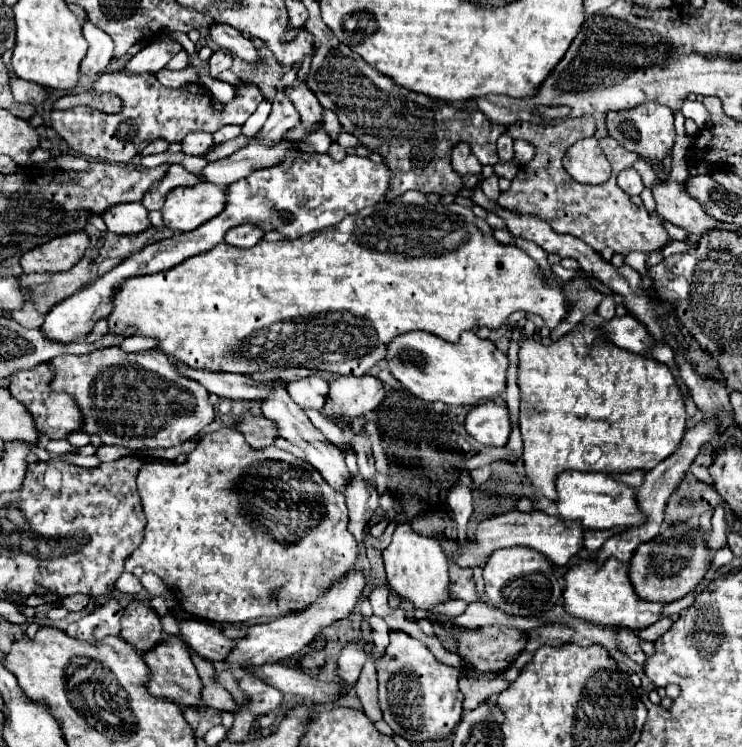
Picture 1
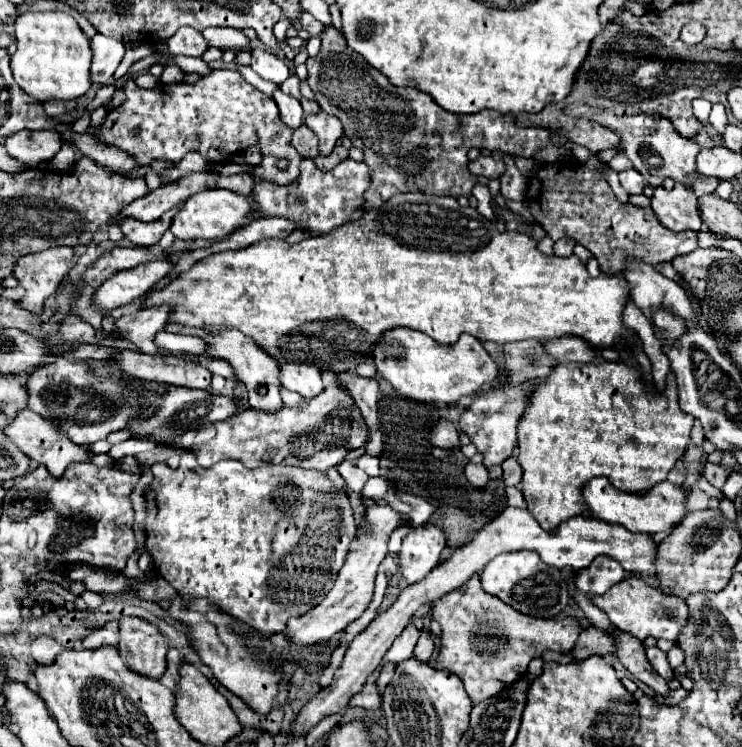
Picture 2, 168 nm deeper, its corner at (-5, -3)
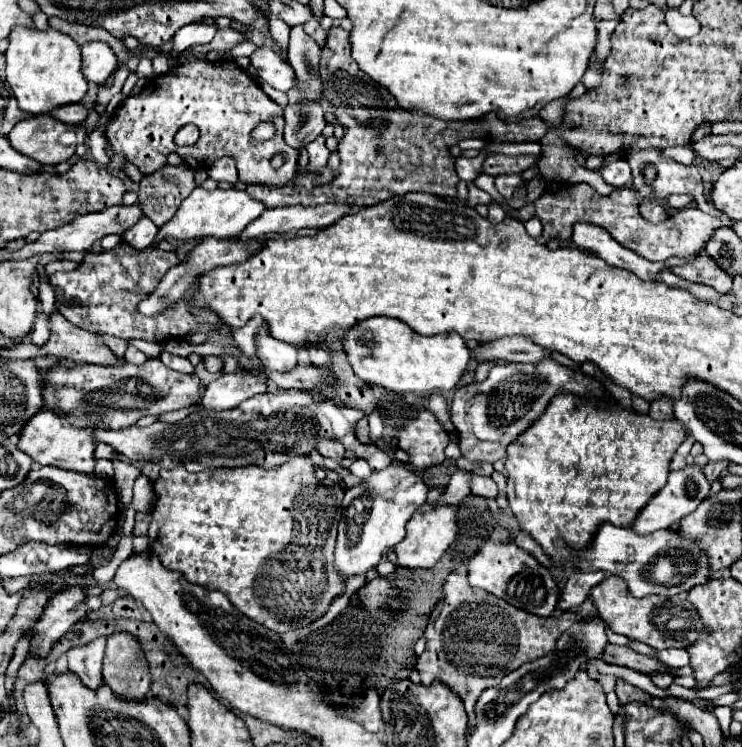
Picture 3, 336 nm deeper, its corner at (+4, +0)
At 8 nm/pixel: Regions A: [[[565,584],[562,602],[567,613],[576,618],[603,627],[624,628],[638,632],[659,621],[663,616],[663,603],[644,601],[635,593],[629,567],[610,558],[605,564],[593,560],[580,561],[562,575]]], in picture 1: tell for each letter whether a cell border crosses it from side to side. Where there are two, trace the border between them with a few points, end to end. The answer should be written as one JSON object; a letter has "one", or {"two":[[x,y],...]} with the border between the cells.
{"A":"one"}

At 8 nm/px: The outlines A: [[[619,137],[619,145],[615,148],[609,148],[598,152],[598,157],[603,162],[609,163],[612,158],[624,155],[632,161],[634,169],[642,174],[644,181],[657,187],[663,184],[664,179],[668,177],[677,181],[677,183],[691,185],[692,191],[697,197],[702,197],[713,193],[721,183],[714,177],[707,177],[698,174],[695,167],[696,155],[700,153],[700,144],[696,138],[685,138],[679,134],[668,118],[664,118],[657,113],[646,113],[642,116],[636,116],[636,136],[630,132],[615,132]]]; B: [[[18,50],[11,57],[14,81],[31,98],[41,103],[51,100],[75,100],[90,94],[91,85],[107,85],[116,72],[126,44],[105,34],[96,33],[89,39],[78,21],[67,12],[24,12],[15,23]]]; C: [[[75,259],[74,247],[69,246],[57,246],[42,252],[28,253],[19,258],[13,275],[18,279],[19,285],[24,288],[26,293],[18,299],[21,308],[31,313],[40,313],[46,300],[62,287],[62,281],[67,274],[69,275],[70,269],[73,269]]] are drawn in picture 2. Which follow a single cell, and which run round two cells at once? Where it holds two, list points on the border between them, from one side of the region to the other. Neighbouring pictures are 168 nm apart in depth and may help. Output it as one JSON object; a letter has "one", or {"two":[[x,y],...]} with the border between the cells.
{"A":"one","B":{"two":[[90,39],[91,57],[89,73],[90,80],[93,83]]},"C":"one"}

